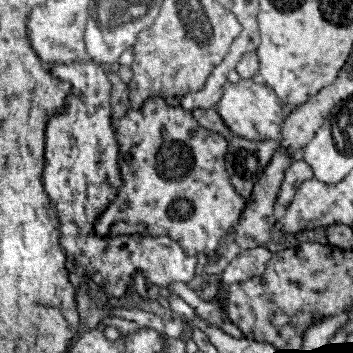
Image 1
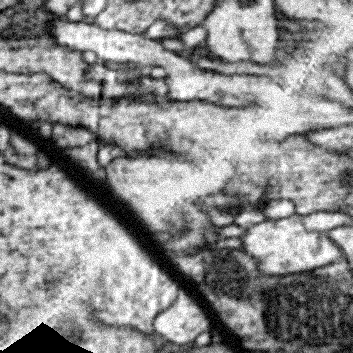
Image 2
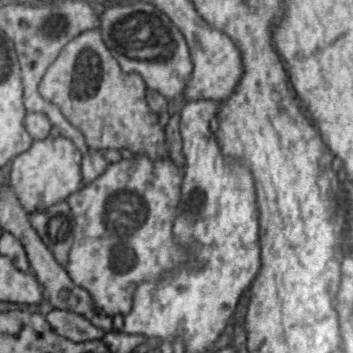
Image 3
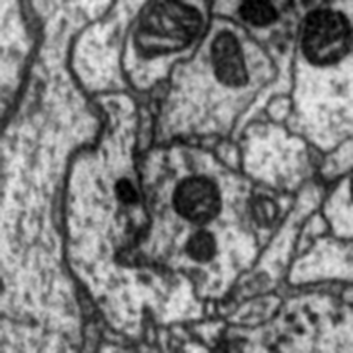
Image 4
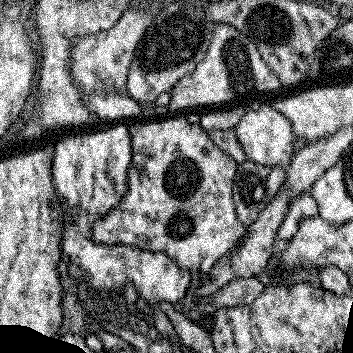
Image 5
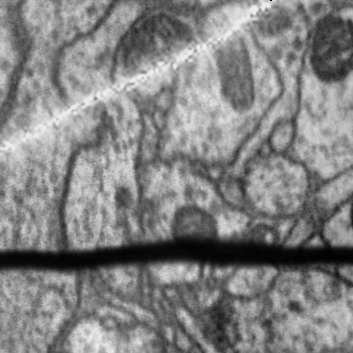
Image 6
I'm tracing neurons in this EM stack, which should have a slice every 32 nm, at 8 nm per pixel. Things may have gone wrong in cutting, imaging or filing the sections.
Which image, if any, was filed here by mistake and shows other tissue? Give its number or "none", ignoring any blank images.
2

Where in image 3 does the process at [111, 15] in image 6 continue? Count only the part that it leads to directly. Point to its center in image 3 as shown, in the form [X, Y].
[215, 70]

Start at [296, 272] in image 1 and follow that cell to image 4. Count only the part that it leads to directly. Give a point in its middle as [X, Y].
[315, 339]

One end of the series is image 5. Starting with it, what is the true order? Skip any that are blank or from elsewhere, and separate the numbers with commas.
5, 1, 6, 4, 3

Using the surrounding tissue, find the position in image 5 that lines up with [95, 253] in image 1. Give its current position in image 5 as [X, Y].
[91, 259]

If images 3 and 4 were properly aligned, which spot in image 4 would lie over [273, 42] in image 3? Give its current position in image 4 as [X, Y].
[39, 38]

